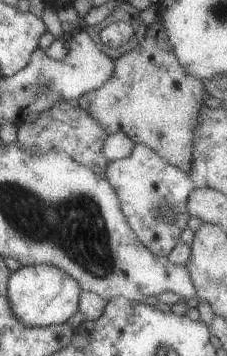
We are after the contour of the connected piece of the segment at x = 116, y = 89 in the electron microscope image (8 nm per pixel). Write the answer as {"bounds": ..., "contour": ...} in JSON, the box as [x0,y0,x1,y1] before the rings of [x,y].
{"bounds":[77,19,207,172],"contour":[[[160,19],[147,24],[144,41],[113,63],[110,77],[77,99],[79,108],[96,119],[107,134],[122,133],[133,144],[150,147],[167,164],[186,172],[191,163],[192,130],[200,119],[202,101],[207,95],[203,80],[184,73]]]}

